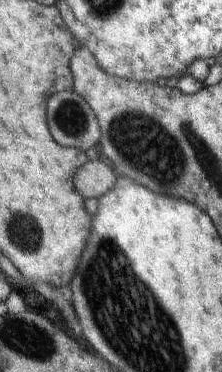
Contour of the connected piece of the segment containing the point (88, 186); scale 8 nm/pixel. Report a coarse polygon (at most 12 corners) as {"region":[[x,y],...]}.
{"region":[[105,159],[88,160],[74,183],[84,199],[100,199],[118,173]]}

